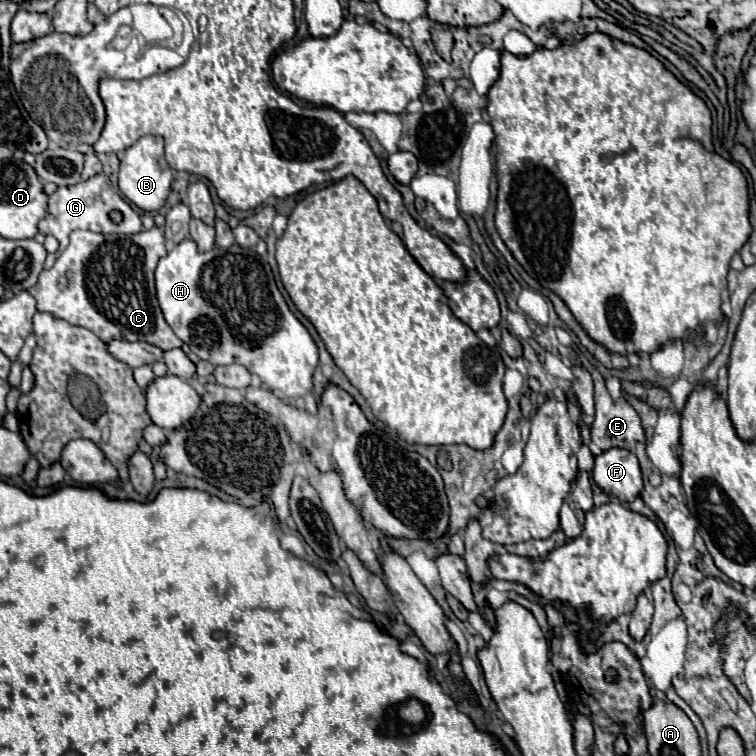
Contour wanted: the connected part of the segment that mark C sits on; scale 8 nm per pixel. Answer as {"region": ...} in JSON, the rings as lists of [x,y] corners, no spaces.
{"region":[[[158,227],[136,235],[102,235],[94,231],[74,231],[70,245],[56,259],[52,269],[40,273],[30,295],[38,303],[38,311],[64,319],[74,327],[84,327],[96,333],[104,343],[114,339],[144,341],[170,351],[184,347],[172,333],[156,301],[154,267],[166,255],[164,233]]]}

